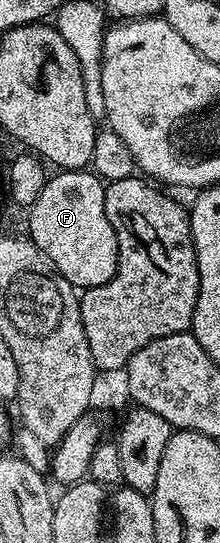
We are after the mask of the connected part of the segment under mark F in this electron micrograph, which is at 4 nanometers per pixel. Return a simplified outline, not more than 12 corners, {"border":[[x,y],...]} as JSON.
{"border":[[94,172],[48,176],[32,243],[76,290],[119,266]]}

